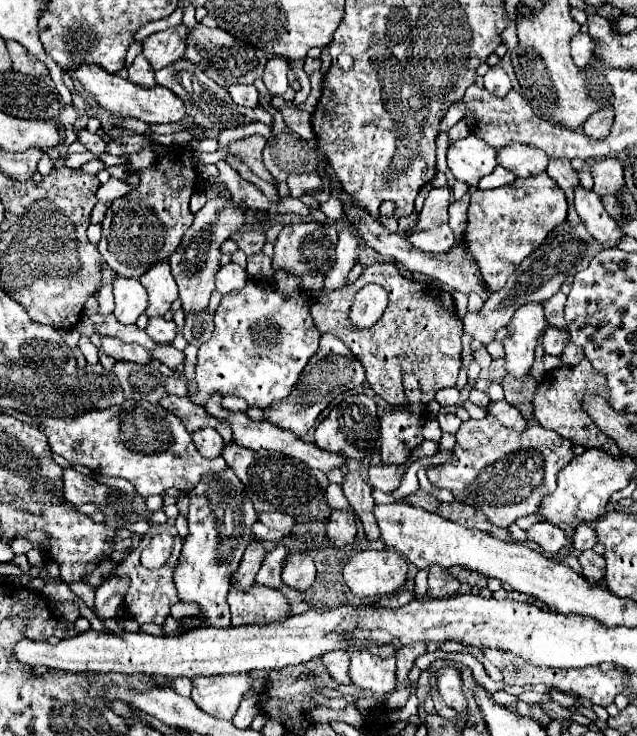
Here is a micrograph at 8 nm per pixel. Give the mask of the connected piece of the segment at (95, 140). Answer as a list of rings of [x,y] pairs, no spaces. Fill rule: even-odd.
[[[82,128],[82,130],[78,130],[78,142],[80,144],[84,144],[90,152],[96,152],[96,154],[100,154],[100,152],[104,152],[106,150],[106,142],[98,136],[98,134],[92,134],[92,132],[88,132],[86,128]]]

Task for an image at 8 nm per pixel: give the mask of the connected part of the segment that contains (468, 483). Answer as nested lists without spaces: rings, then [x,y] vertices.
[[[486,414],[482,420],[468,420],[456,432],[454,458],[450,464],[428,468],[430,482],[446,488],[456,500],[482,510],[498,528],[510,528],[518,518],[536,514],[544,496],[556,490],[558,472],[576,458],[572,442],[552,430],[544,430],[536,418],[526,420],[524,432],[514,432]]]

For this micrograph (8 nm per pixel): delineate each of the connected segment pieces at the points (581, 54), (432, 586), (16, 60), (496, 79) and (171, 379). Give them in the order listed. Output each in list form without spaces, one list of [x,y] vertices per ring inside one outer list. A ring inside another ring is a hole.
[[[578,32],[572,38],[572,58],[578,68],[584,68],[584,66],[590,66],[592,62],[596,62],[594,60],[594,42],[588,34]]]
[[[430,566],[428,574],[430,574],[428,576],[428,592],[432,594],[432,598],[448,598],[460,586],[460,580],[452,578],[452,574],[440,566]]]
[[[6,42],[6,48],[10,52],[12,68],[16,72],[30,74],[30,76],[36,76],[36,78],[48,76],[48,68],[44,66],[44,62],[40,62],[38,58],[32,58],[32,54],[28,54],[28,50],[24,50],[18,42]]]
[[[492,66],[484,76],[484,88],[496,96],[506,96],[512,88],[508,74],[500,66]]]
[[[172,374],[172,376],[166,376],[166,390],[168,390],[168,394],[176,394],[176,396],[186,396],[186,384],[176,376],[176,374]]]

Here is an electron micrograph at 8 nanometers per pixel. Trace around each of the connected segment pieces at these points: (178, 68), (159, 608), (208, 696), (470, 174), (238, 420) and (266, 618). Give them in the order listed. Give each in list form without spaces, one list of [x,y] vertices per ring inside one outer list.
[[[178,60],[172,66],[156,70],[156,82],[168,90],[172,90],[176,96],[180,96],[190,112],[192,124],[204,128],[204,130],[222,130],[222,128],[232,128],[232,126],[244,126],[252,120],[266,122],[268,126],[272,124],[272,116],[266,110],[252,110],[252,108],[242,108],[236,106],[230,98],[230,94],[220,88],[214,80],[210,80],[196,64],[188,60]]]
[[[144,536],[144,540],[140,542],[140,546],[138,546],[136,550],[132,550],[132,554],[128,554],[128,558],[114,568],[114,574],[116,574],[118,578],[122,576],[122,578],[130,578],[130,580],[132,580],[132,582],[130,582],[130,588],[128,588],[126,594],[124,594],[124,602],[122,602],[122,604],[126,606],[126,610],[128,610],[128,614],[130,614],[134,620],[138,620],[138,624],[156,622],[158,626],[162,626],[164,620],[166,620],[168,614],[170,614],[170,608],[180,602],[180,598],[178,598],[178,594],[176,594],[176,584],[174,584],[174,570],[176,570],[176,566],[178,566],[178,560],[180,560],[180,552],[182,552],[182,550],[174,550],[172,556],[170,556],[170,560],[168,560],[162,568],[158,568],[158,570],[146,570],[146,568],[142,568],[142,564],[140,564],[140,552],[142,552],[142,548],[146,546],[148,540],[150,540],[150,538]]]
[[[226,674],[218,678],[194,678],[192,686],[192,700],[200,710],[220,720],[232,720],[244,694],[248,690],[262,694],[266,680],[252,678],[250,674]]]
[[[468,134],[448,148],[448,168],[456,180],[476,186],[482,176],[496,168],[496,150],[476,134]]]
[[[212,394],[212,398],[204,404],[204,410],[208,410],[208,414],[212,414],[214,418],[220,418],[220,422],[228,422],[228,426],[232,426],[232,436],[236,438],[236,444],[238,446],[244,446],[248,450],[276,450],[276,452],[282,452],[290,458],[296,458],[304,464],[308,464],[310,468],[318,468],[322,472],[330,472],[332,468],[340,468],[344,464],[344,458],[338,456],[338,454],[332,454],[332,452],[326,452],[326,450],[320,450],[316,444],[310,444],[310,442],[304,442],[300,438],[296,438],[292,432],[288,430],[282,430],[278,426],[274,426],[272,422],[268,420],[252,420],[246,416],[246,412],[230,412],[222,406],[222,394]]]
[[[232,582],[228,592],[228,606],[232,612],[232,626],[268,624],[290,616],[286,598],[278,590],[260,584],[252,584],[246,592],[242,592]]]

